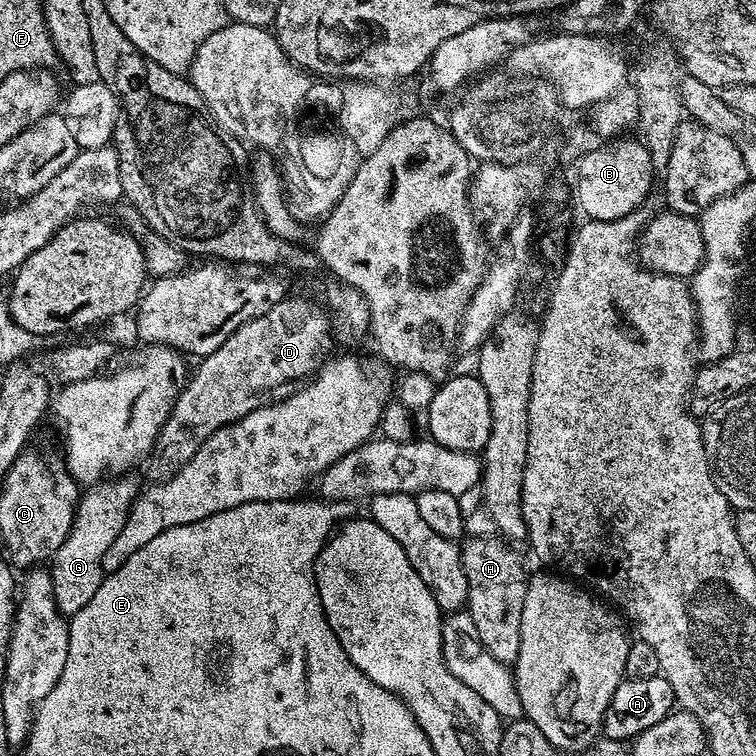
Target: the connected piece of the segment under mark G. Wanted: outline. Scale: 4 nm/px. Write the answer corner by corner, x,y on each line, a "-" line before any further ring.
120,474
115,478
105,478
99,484
90,484
83,489
80,501
76,504
76,517
70,526
70,534
53,554
50,561
52,589
58,610
70,618
94,598
98,586
106,573
102,570
102,554
110,550
110,542
118,538
118,530
126,526
128,511
132,509
138,495
138,487
131,475

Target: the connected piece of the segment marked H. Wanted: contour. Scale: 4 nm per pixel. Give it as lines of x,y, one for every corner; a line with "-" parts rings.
470,538
465,543
464,541
460,546
460,556
461,556
461,566
466,574
467,582
469,584
469,594
467,601
467,611
471,620
474,623
474,634
477,638
478,642
482,645
483,649
490,653
494,659
500,661
504,665
510,666
513,665
519,654
520,648
520,626
522,624
522,610
524,608
524,600
526,600
526,592
528,586
528,572
524,570
524,564
519,556
519,554
513,549
515,548
511,543
508,543
506,540
502,538

